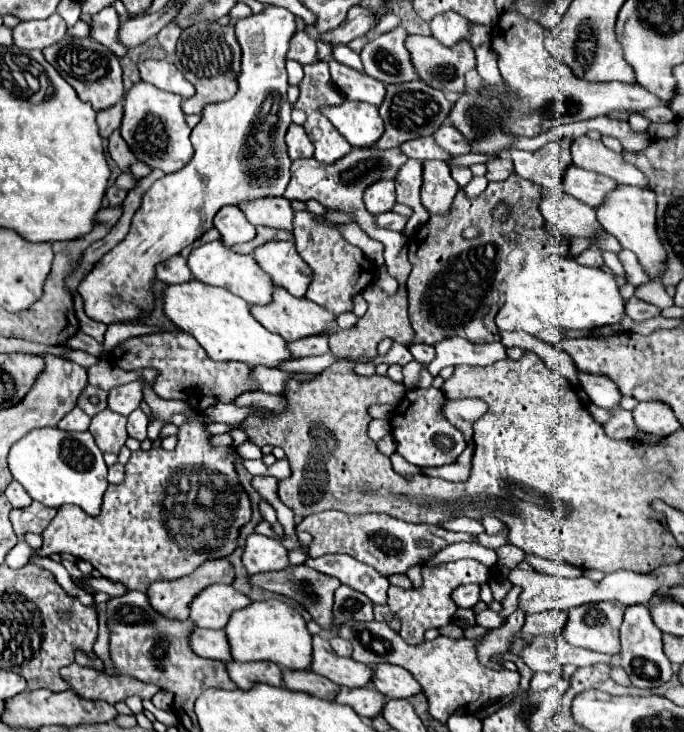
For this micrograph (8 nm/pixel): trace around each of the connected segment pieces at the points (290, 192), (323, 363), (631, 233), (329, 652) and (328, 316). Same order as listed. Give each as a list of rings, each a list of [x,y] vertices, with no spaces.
[[[352,148],[344,158],[332,162],[332,164],[322,164],[316,158],[300,158],[292,162],[292,180],[284,192],[284,198],[288,200],[318,200],[326,208],[340,208],[356,214],[356,222],[362,226],[366,234],[372,234],[372,216],[366,212],[364,202],[362,202],[362,192],[368,184],[390,178],[394,180],[394,172],[406,162],[408,158],[398,150],[360,150]]]
[[[328,352],[328,354],[322,354],[322,356],[286,360],[286,362],[284,362],[282,366],[278,366],[278,368],[284,370],[284,372],[310,372],[310,374],[316,374],[316,372],[322,372],[322,368],[330,366],[332,360],[334,360],[334,356]]]
[[[616,186],[612,192],[608,192],[604,202],[596,208],[596,216],[598,216],[598,222],[604,226],[604,230],[612,234],[622,244],[622,248],[632,250],[652,278],[658,278],[664,262],[664,248],[660,244],[660,238],[656,236],[654,192],[650,188],[638,188],[638,186]]]
[[[312,636],[312,664],[310,668],[320,674],[330,678],[332,682],[340,684],[340,686],[348,686],[348,688],[358,688],[358,686],[366,686],[372,678],[372,668],[366,664],[360,664],[352,658],[342,658],[338,656],[330,642],[320,638],[320,636]]]
[[[274,286],[274,294],[272,294],[272,304],[264,304],[264,306],[250,306],[252,316],[270,332],[280,334],[286,342],[294,342],[298,338],[304,336],[312,336],[312,334],[320,334],[320,332],[334,332],[334,320],[336,316],[324,308],[320,308],[318,304],[310,302],[308,298],[296,298],[292,296],[286,288],[282,286]]]

